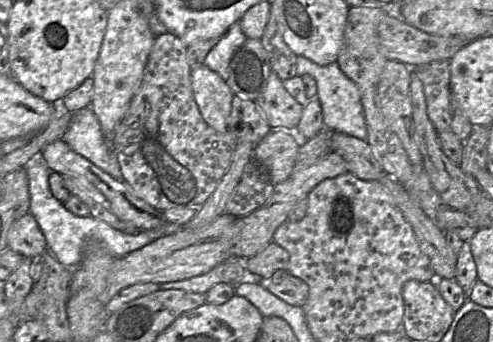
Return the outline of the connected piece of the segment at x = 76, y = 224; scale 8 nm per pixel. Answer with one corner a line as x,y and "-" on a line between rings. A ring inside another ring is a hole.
41,153
35,154
24,166
29,179
30,206
29,212
35,217
45,237
48,250
64,266
77,267
84,256
87,240
95,240
106,248
115,258
140,249
146,244
160,237
176,232
181,226
166,222
156,229
139,231
137,234
115,229
110,224
91,216
81,217
69,212
61,201
55,198
49,187
49,174
52,172
47,166

